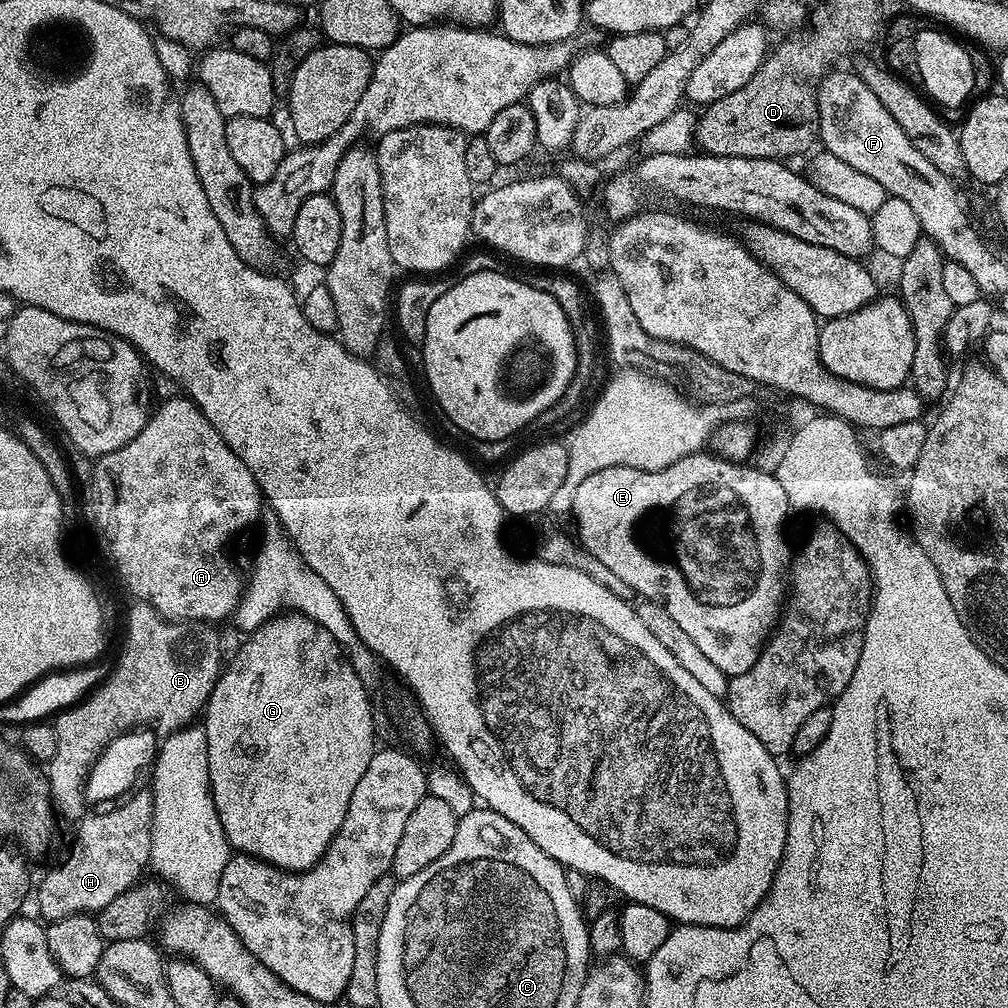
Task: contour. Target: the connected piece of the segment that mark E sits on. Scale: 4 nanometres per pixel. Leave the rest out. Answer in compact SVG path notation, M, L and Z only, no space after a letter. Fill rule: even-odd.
M701 450L693 456L682 458L662 470L638 470L630 466L610 466L606 470L594 470L586 478L582 478L578 490L574 490L574 502L571 515L576 516L576 524L580 527L579 543L584 545L586 551L594 554L606 570L618 574L621 585L625 589L633 588L637 597L645 600L653 600L662 606L666 606L666 614L682 626L682 631L718 666L718 670L725 672L728 677L746 674L750 666L760 656L760 652L768 643L778 621L782 615L782 605L786 600L786 581L790 576L790 569L794 559L794 548L788 545L788 536L784 533L784 519L790 513L790 505L782 485L771 471L763 472L760 468L747 468L744 462L731 462Z

